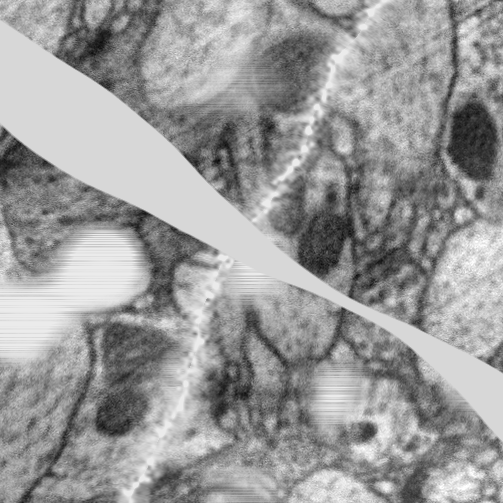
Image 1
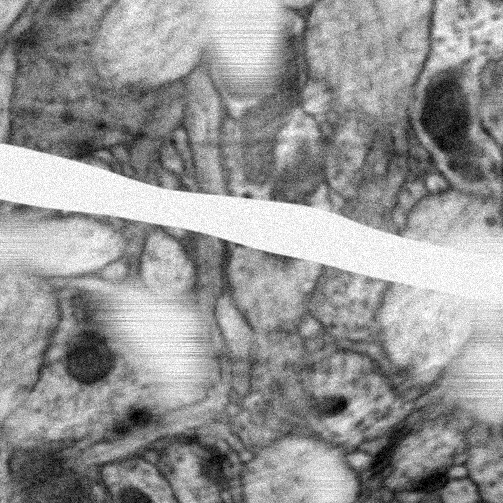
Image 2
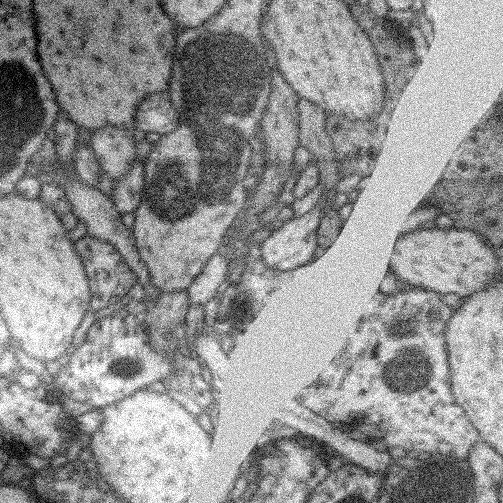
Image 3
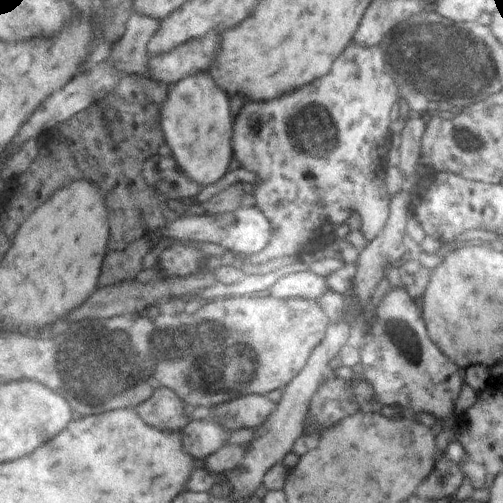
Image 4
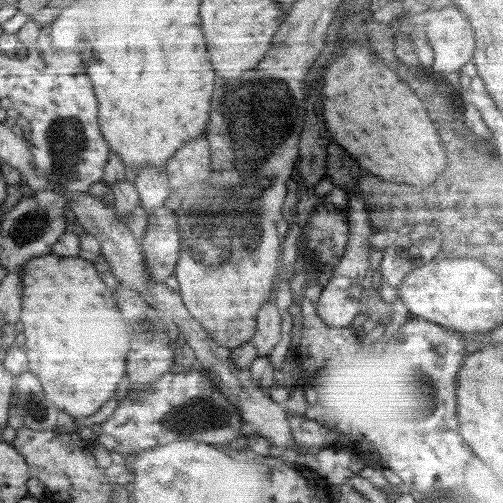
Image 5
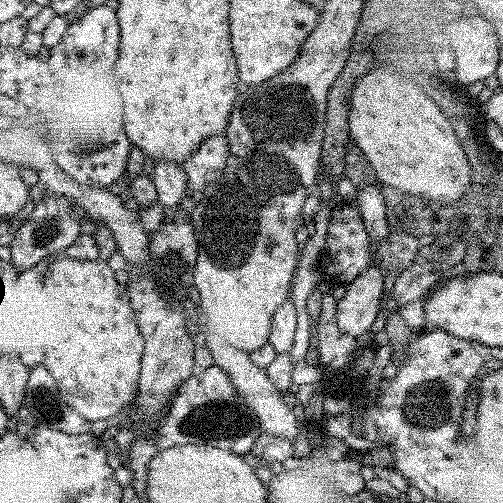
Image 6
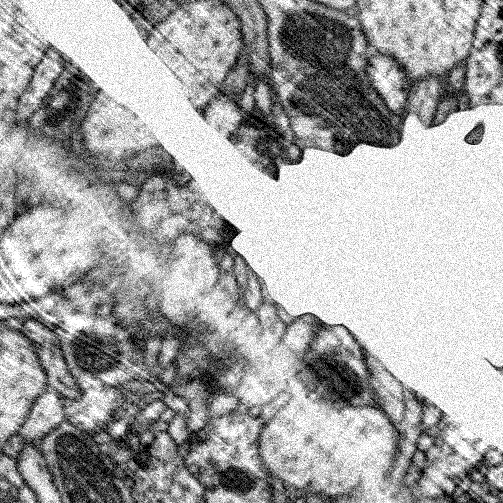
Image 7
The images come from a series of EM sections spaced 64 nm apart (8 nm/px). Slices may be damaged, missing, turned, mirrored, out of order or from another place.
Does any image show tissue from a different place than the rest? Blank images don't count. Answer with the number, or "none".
none

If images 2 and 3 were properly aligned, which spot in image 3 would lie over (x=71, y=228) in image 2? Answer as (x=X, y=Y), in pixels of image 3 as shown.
(x=436, y=239)

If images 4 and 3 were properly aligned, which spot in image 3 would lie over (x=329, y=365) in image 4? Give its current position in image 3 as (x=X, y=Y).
(x=135, y=281)

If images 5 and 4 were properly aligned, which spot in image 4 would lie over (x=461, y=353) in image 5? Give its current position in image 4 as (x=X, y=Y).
(x=251, y=96)

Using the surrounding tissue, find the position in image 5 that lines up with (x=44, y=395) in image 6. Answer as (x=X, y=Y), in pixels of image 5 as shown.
(x=30, y=396)

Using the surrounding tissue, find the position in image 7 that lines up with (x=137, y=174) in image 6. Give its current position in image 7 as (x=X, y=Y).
(x=452, y=104)

